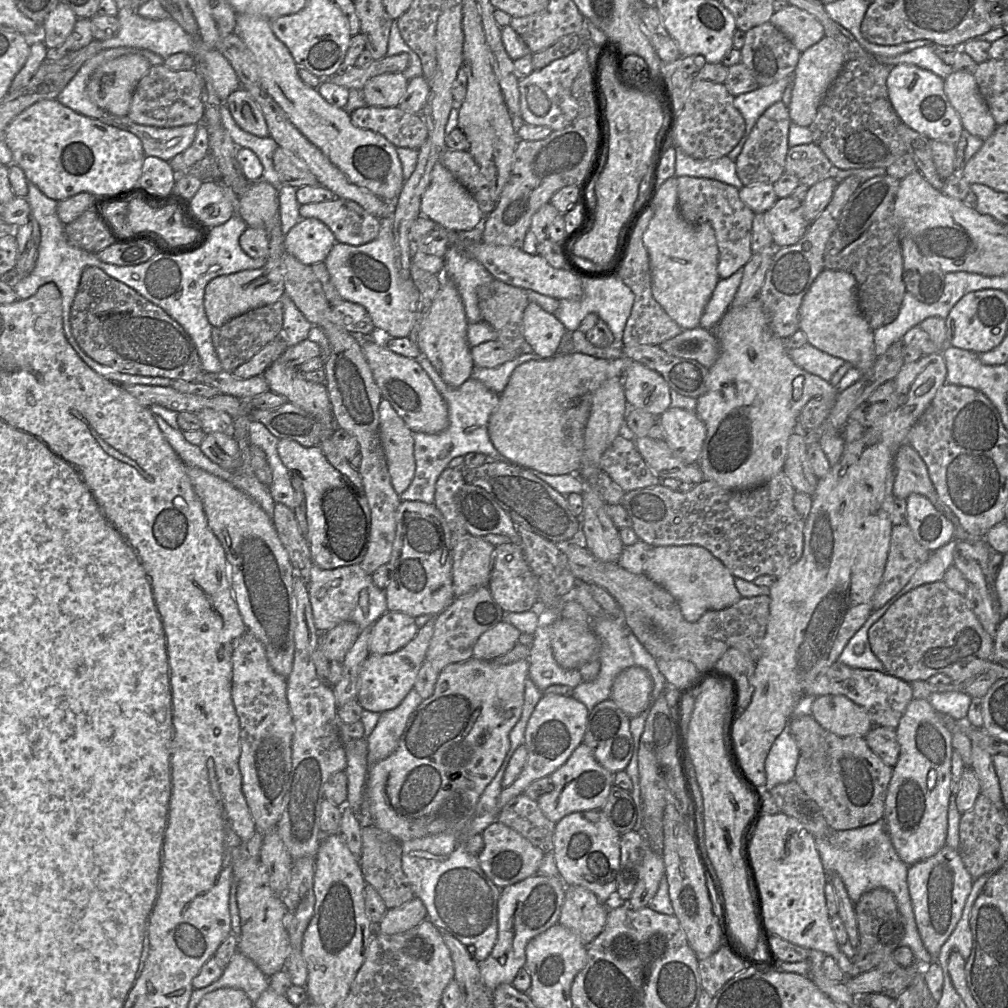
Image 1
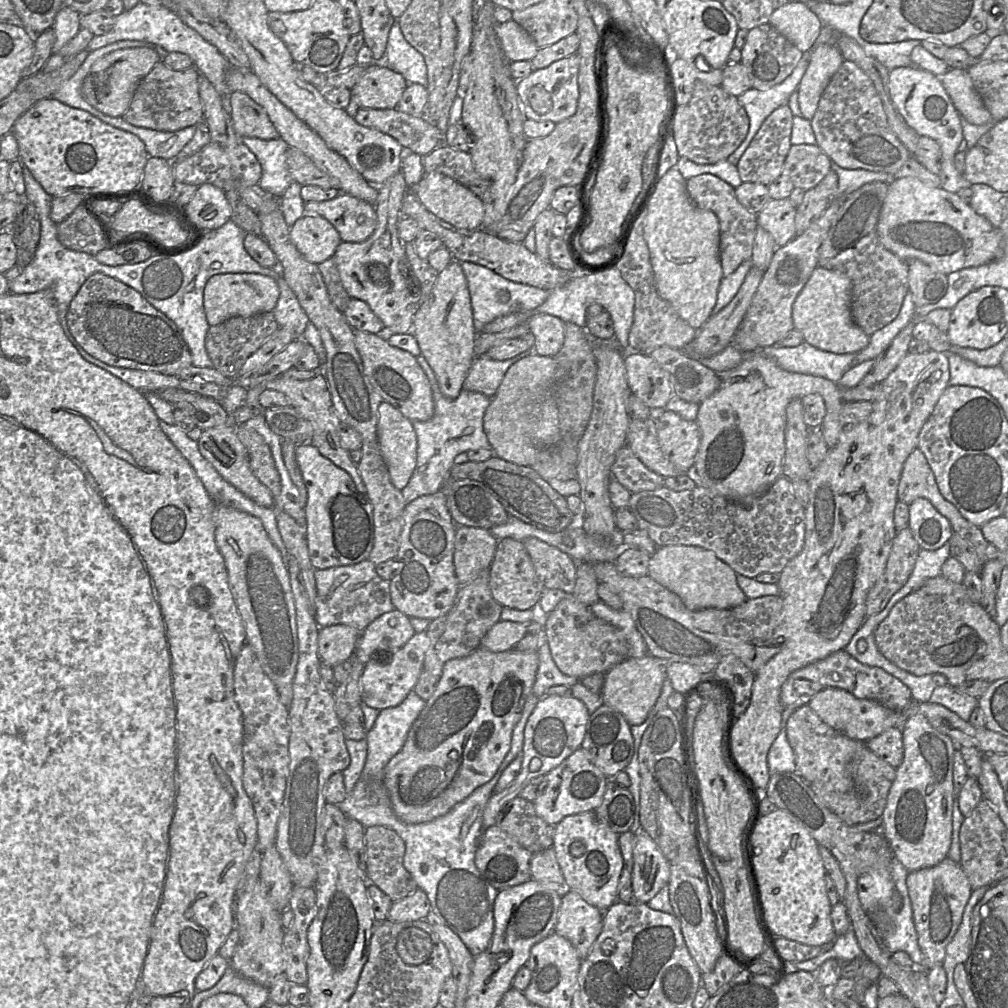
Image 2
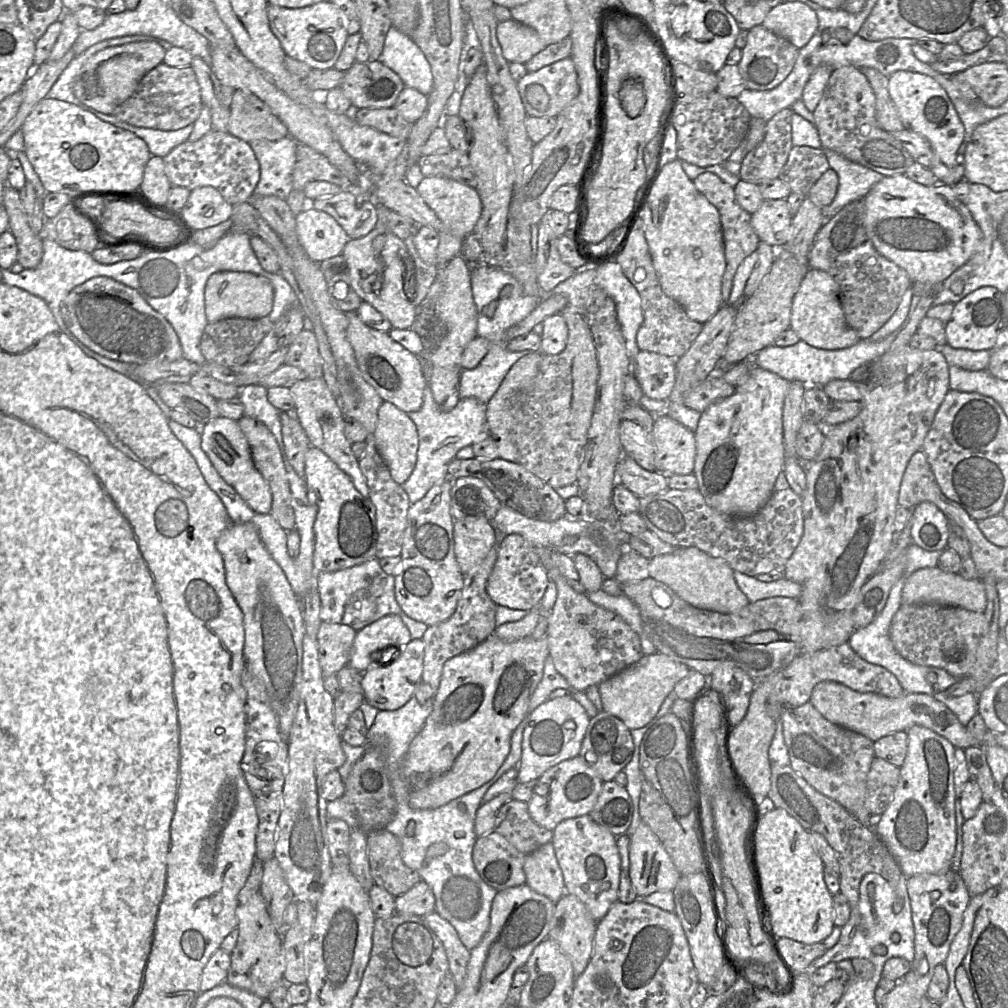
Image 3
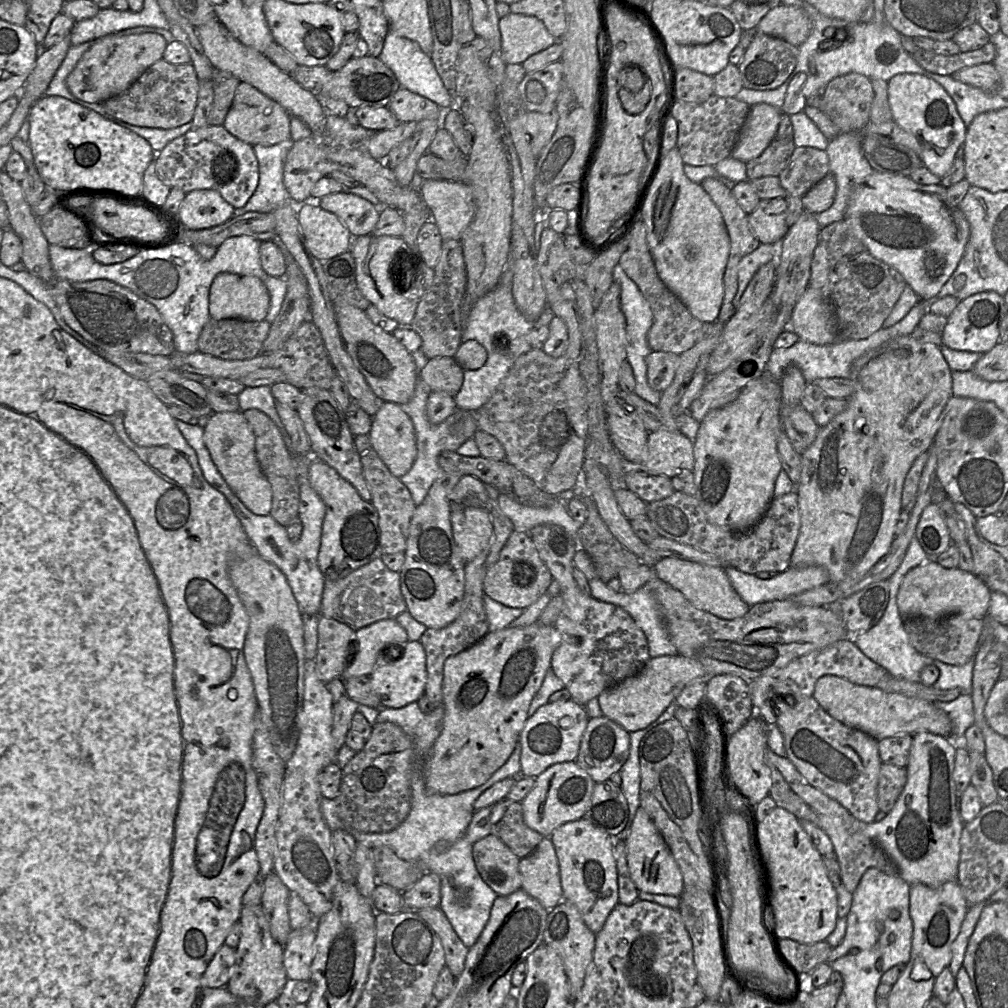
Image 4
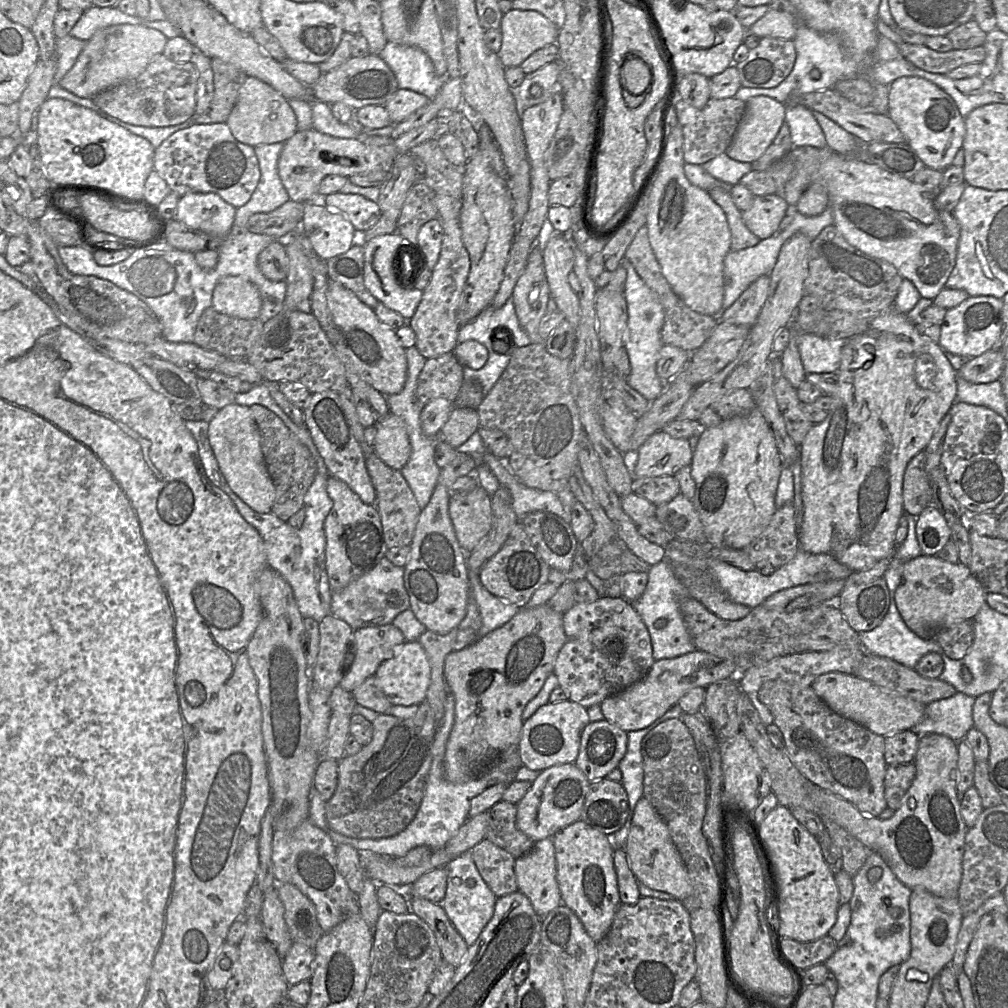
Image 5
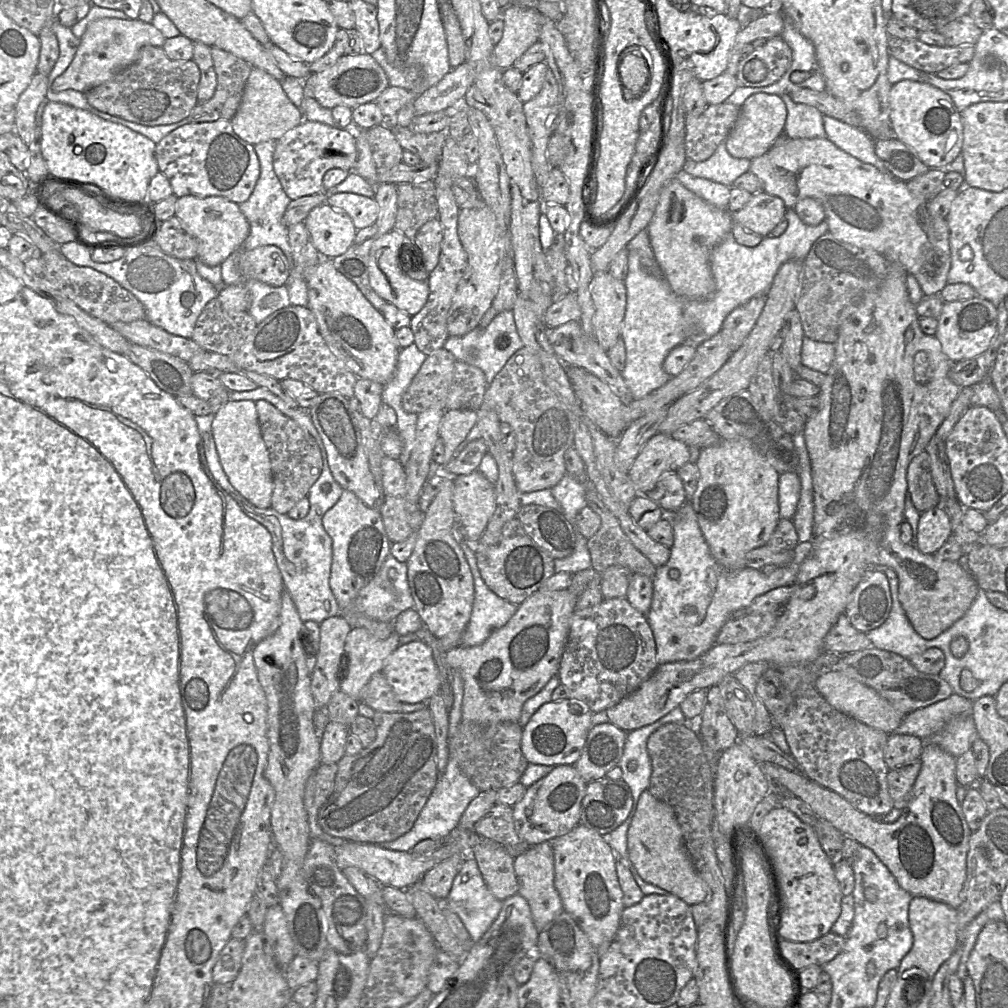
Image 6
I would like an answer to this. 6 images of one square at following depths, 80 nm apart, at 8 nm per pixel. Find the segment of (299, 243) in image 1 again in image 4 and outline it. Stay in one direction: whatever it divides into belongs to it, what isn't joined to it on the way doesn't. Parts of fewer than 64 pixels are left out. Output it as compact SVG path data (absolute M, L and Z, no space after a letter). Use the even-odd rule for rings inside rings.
M300 205L298 221L308 251L320 261L326 261L350 251L353 237L334 213L319 206Z

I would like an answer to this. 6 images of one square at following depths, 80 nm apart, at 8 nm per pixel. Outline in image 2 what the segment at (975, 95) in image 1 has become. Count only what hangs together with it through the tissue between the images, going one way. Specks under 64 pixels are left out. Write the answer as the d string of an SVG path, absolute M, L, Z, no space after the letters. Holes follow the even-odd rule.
M950 68L941 77L941 83L959 115L973 125L992 120L981 97L975 90L967 69Z

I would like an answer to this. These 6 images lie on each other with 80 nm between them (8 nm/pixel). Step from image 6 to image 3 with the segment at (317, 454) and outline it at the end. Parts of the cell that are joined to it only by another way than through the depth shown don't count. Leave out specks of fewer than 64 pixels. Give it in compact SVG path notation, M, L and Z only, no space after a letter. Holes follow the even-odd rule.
M244 415L237 422L248 440L251 448L252 459L256 469L261 473L271 489L272 516L287 532L295 530L295 513L292 507L290 484L284 460L275 436L264 423L256 419Z

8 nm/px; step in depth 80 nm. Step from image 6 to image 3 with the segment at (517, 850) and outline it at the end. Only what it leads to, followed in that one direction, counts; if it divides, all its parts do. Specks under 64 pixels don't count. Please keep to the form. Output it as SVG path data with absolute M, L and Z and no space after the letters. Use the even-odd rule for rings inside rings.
M515 799L509 800L500 807L496 813L494 830L524 855L551 842L553 835L553 831L532 820L528 803Z

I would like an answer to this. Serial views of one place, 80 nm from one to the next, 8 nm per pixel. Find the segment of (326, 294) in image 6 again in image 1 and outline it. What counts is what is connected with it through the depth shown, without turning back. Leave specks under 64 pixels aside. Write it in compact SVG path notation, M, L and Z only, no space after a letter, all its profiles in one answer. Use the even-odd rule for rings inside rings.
M372 338L361 341L374 380L385 398L412 432L436 434L449 426L448 406L416 359L397 354Z

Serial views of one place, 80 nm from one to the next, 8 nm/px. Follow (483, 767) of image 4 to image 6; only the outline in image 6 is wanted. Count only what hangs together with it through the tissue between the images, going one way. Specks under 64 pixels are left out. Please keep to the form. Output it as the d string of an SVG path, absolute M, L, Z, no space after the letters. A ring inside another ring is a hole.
M571 587L558 591L539 589L520 604L512 618L484 643L455 647L446 653L446 664L459 673L463 681L462 720L518 722L525 701L558 674L579 594Z

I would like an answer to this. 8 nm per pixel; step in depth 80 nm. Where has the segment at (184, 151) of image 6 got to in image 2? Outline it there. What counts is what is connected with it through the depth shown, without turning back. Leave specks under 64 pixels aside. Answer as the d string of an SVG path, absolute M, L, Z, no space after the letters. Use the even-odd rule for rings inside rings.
M209 142L192 156L178 158L176 155L167 161L170 163L175 182L195 186L212 184L223 191L237 190L239 195L240 188L257 185L262 175L258 159L242 142L236 146L220 146Z

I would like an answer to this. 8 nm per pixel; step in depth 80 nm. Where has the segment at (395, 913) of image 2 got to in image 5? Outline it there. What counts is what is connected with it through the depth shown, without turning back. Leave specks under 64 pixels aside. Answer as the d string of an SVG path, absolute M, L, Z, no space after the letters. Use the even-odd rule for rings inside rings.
M446 867L435 868L423 874L414 884L403 892L410 898L417 897L441 904L447 888Z

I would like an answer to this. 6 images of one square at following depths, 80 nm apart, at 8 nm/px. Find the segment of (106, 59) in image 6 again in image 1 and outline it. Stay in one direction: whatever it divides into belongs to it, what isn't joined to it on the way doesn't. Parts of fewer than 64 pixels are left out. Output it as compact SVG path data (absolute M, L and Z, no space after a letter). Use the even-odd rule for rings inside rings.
M127 54L100 64L91 74L86 91L99 108L127 116L134 90L151 65L147 58Z

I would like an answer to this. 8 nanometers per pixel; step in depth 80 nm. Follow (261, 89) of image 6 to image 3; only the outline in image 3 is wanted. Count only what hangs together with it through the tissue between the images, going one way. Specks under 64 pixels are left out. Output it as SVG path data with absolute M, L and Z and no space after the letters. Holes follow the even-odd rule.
M236 89L230 105L228 133L250 143L251 141L277 141L289 136L286 125L272 113L270 107L247 90Z

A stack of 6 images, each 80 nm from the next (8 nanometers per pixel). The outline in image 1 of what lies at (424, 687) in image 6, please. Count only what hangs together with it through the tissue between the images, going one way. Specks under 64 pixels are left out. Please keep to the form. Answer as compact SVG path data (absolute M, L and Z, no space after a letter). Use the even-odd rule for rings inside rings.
M434 617L415 637L398 651L385 655L370 654L363 662L357 688L357 701L364 710L383 713L396 708L413 688L418 672L426 660L426 652L434 632Z

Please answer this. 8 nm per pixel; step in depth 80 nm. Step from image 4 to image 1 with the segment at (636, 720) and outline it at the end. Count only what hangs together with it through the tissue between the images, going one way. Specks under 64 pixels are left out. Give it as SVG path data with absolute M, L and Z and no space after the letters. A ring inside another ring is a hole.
M633 665L615 678L610 699L631 719L648 707L652 690L653 683L647 670Z

